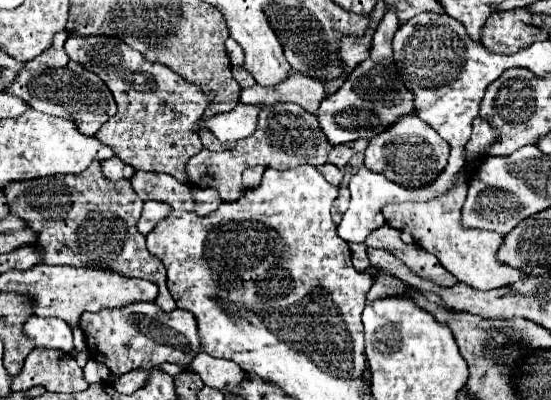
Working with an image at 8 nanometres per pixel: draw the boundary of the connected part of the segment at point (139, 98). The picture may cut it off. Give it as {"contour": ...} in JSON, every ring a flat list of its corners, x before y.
{"contour":[[70,35,64,49,72,61,102,77,118,105,118,113,104,123,96,137,134,169,168,173,186,183,184,165,202,149,200,135,194,127,206,111,206,105,210,105,202,87,182,79,162,63,146,61,142,53,122,43,118,37]]}

